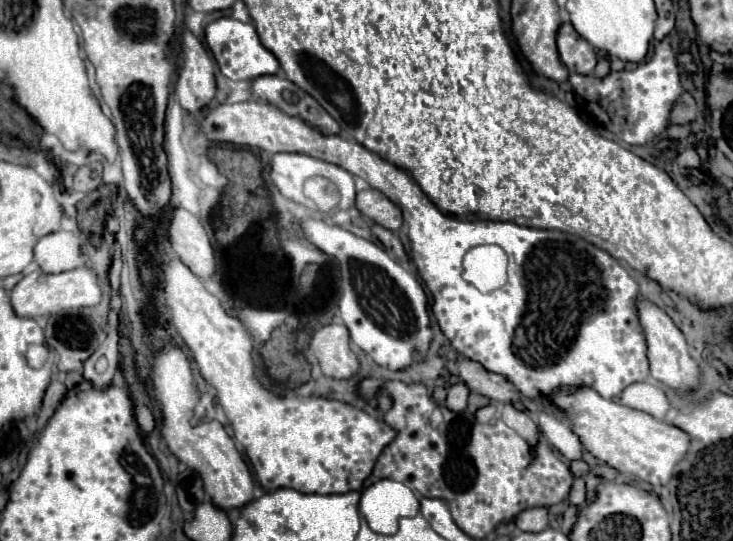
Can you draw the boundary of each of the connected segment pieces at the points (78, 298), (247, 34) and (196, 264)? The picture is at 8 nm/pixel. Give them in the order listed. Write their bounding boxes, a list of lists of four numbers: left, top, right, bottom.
[[9,269,101,317],[205,17,279,81],[167,207,213,279]]

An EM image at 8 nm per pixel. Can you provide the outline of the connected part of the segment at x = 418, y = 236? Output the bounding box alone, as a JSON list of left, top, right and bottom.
[199,101,649,399]

